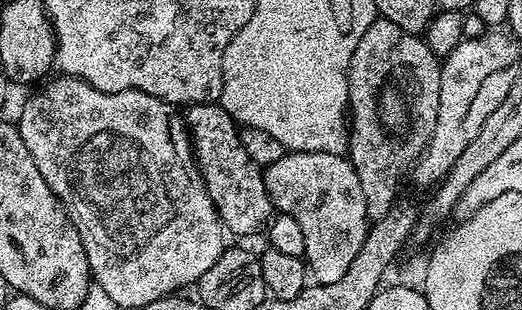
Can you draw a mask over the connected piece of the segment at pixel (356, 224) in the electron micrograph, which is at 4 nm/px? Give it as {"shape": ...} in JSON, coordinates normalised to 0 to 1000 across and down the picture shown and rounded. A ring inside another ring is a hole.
{"shape":[[[663,503],[648,506],[644,519],[550,519],[540,506],[531,513],[531,526],[504,545],[504,587],[519,632],[521,665],[534,687],[569,706],[577,758],[584,758],[584,842],[594,890],[613,919],[646,913],[646,900],[669,874],[676,835],[684,835],[707,735],[703,645],[670,516]]]}

